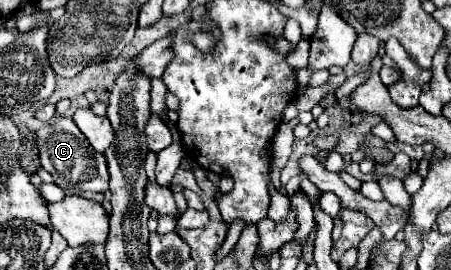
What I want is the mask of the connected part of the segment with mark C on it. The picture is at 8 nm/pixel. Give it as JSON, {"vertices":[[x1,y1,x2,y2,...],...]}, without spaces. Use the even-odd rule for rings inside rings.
{"vertices":[[56,118,50,124,42,126,36,132,36,142,38,142,38,150,40,150,40,164,46,172,50,172,54,176,54,182,64,188,64,190,90,190,90,192,106,192,108,190,108,162,104,154,98,154,90,148,90,144,86,144,86,138,82,136,82,132,78,130,78,126,74,124,72,118]]}

